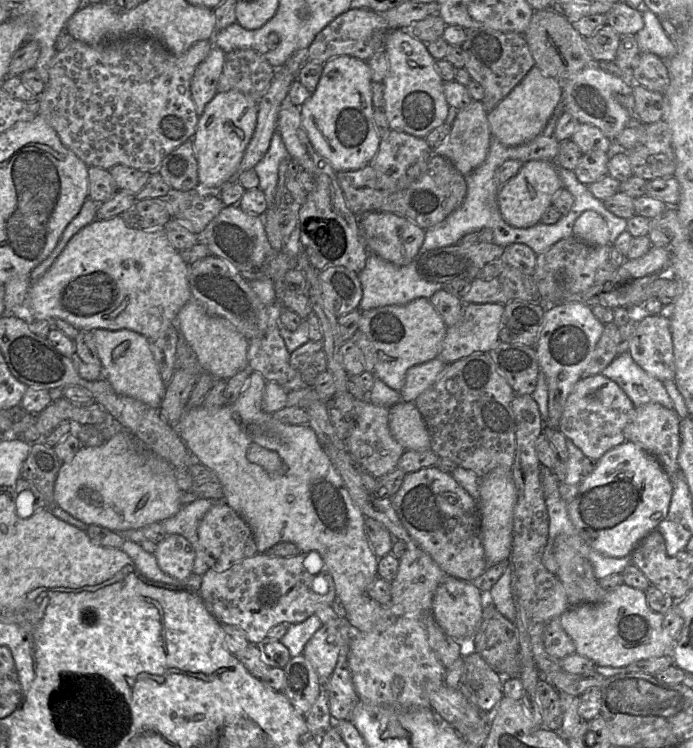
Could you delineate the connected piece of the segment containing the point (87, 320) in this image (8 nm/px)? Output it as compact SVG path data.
M120 216L95 219L68 242L47 272L29 287L33 320L64 320L77 330L132 330L149 341L176 325L181 308L192 300L188 278L189 265L170 244L164 229L129 228Z

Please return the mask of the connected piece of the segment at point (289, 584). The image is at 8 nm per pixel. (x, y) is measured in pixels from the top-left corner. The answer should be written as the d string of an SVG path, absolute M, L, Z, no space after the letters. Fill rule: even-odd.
M258 553L224 572L209 569L201 578L199 594L210 613L221 623L240 628L251 644L263 645L267 633L281 623L296 624L314 615L322 606L337 606L331 574L324 575L328 591L318 594L312 588L316 574L305 568L307 554L273 557Z

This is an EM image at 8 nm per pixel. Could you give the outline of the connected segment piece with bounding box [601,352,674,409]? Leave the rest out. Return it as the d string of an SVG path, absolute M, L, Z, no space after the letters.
M630 352L619 354L601 374L616 382L635 407L658 403L668 409L674 409L674 402L663 382L643 370L633 360Z

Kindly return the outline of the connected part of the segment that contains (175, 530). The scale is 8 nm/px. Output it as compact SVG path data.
M198 499L192 503L182 506L177 514L161 522L167 534L179 534L187 539L195 551L200 547L198 539L198 527L216 501L212 499Z

